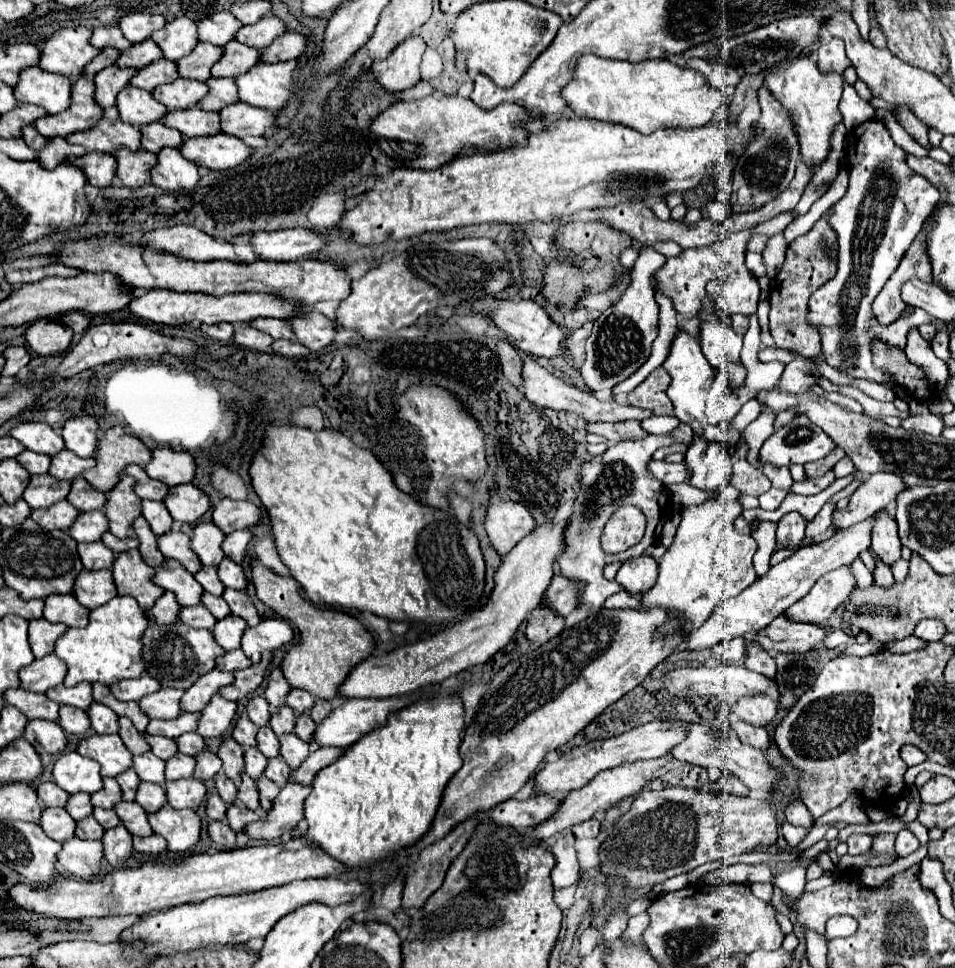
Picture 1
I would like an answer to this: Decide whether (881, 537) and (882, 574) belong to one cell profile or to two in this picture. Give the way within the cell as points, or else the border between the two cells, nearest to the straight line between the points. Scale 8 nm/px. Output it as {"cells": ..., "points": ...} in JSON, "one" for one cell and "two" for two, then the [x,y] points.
{"cells":"two","points":[[871,547],[878,555],[878,557],[880,557],[880,559],[886,565],[890,566]]}

